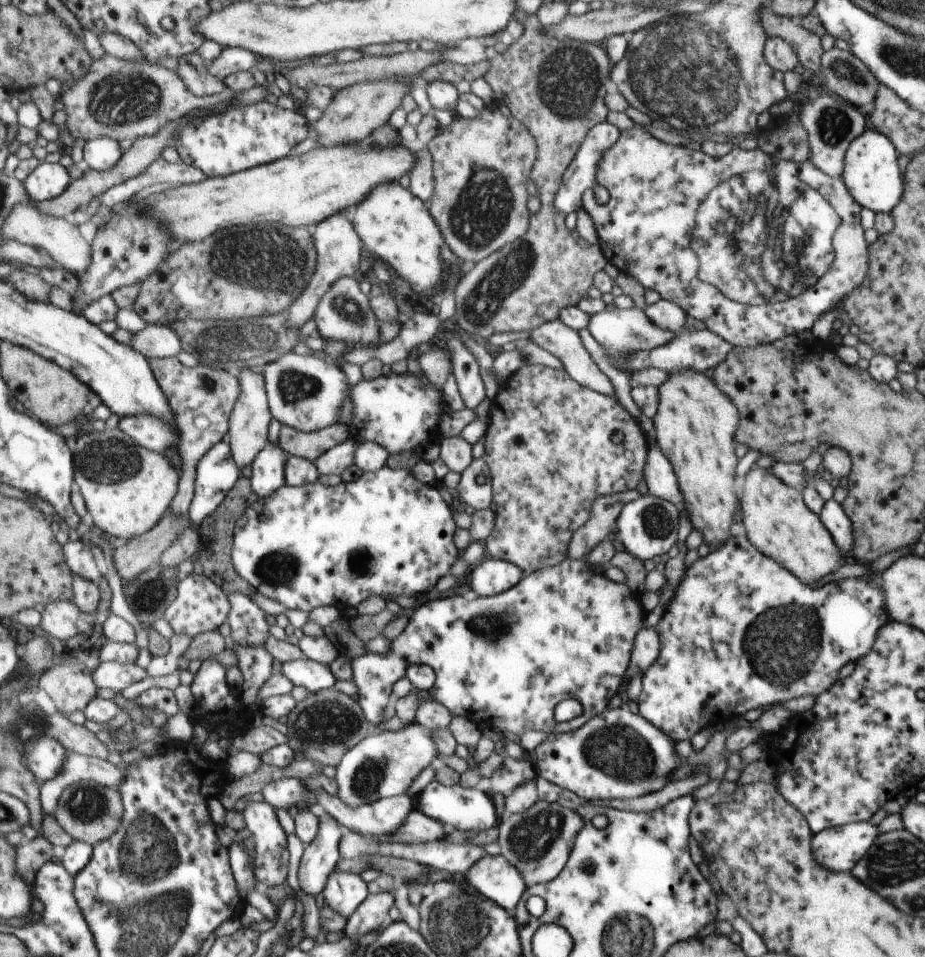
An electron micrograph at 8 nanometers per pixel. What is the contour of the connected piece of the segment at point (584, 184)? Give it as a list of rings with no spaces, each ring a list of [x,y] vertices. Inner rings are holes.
[[[605,121],[605,124],[596,124],[591,127],[587,134],[584,135],[584,140],[577,148],[571,166],[564,172],[564,176],[561,179],[561,186],[559,190],[557,190],[557,196],[553,198],[553,208],[555,208],[557,212],[563,212],[563,214],[577,212],[582,206],[580,202],[581,195],[583,191],[587,189],[591,189],[597,204],[605,204],[605,202],[609,200],[607,190],[605,190],[603,186],[599,186],[599,184],[595,183],[595,172],[597,172],[599,160],[603,160],[603,158],[601,158],[603,152],[605,152],[607,148],[611,148],[611,146],[617,142],[619,134],[620,130]]]

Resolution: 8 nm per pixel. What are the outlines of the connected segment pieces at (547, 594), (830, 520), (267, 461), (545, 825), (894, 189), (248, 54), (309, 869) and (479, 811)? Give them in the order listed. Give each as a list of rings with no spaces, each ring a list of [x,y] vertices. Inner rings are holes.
[[[584,559],[563,560],[563,562],[555,564],[551,568],[544,568],[531,574],[524,574],[515,587],[511,587],[509,590],[504,590],[493,596],[477,597],[475,600],[467,601],[466,597],[457,595],[421,604],[408,618],[408,622],[401,631],[401,634],[391,641],[391,646],[389,646],[389,650],[385,655],[377,657],[375,653],[364,653],[362,656],[351,659],[351,680],[357,688],[357,702],[359,708],[361,708],[361,712],[363,712],[363,718],[369,722],[371,727],[383,720],[383,708],[388,704],[393,683],[404,676],[407,666],[414,664],[427,665],[433,670],[435,682],[433,682],[433,686],[428,690],[429,696],[431,696],[433,701],[443,704],[453,717],[465,716],[467,720],[473,720],[478,726],[499,730],[502,733],[511,732],[515,736],[521,736],[527,730],[541,730],[541,732],[545,732],[547,735],[576,731],[577,728],[587,723],[589,718],[600,715],[604,711],[603,708],[607,706],[607,700],[615,694],[615,690],[617,690],[617,686],[621,682],[621,676],[627,670],[633,638],[635,638],[637,631],[641,629],[644,614],[645,611],[642,609],[639,599],[625,586],[625,583],[616,583],[609,580],[603,572],[595,571],[593,566]],[[567,698],[579,702],[581,705],[581,714],[563,723],[555,722],[553,719],[553,708],[555,704]]]
[[[833,499],[826,500],[817,515],[832,535],[832,540],[836,542],[837,548],[841,548],[841,552],[849,550],[853,544],[852,521],[844,511],[843,506]]]
[[[279,443],[268,444],[257,455],[251,466],[252,475],[250,480],[253,493],[256,493],[259,498],[265,498],[275,494],[279,488],[287,485],[285,466],[287,466],[285,450]]]
[[[537,800],[527,810],[499,821],[495,842],[499,846],[499,855],[513,864],[519,874],[523,874],[523,884],[528,888],[547,883],[547,880],[555,879],[564,870],[575,834],[581,830],[583,823],[574,809]]]
[[[873,128],[865,130],[857,137],[857,144],[849,148],[849,160],[845,160],[845,176],[840,176],[848,187],[853,200],[861,208],[874,213],[889,213],[899,202],[901,196],[901,172],[897,168],[897,152],[895,145],[884,135]]]
[[[227,47],[221,52],[221,56],[208,67],[213,76],[225,80],[232,74],[243,71],[254,71],[255,64],[259,60],[257,53],[243,47]]]
[[[314,802],[310,808],[320,818],[317,838],[305,846],[298,870],[300,888],[309,896],[317,896],[326,887],[331,873],[338,868],[341,852],[339,844],[344,827],[321,804]]]
[[[435,779],[416,794],[417,804],[413,808],[435,820],[437,824],[444,824],[448,830],[475,831],[485,830],[495,826],[495,806],[490,794],[472,788],[461,788],[461,785],[443,786]]]

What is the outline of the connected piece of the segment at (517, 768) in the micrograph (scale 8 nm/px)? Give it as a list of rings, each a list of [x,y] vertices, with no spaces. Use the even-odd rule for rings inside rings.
[[[503,756],[500,767],[489,778],[491,793],[497,792],[501,796],[509,796],[519,784],[535,778],[534,767],[527,760],[515,760],[511,757]]]

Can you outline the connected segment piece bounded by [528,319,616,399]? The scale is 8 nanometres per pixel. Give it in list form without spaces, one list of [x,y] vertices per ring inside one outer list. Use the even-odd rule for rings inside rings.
[[[555,319],[530,330],[528,340],[531,340],[533,344],[537,344],[539,348],[543,348],[543,350],[551,353],[557,360],[560,360],[562,368],[568,373],[569,377],[572,377],[574,381],[577,381],[577,384],[580,384],[585,388],[593,389],[593,392],[601,393],[601,396],[616,398],[609,378],[601,373],[599,368],[594,365],[593,360],[589,358],[589,353],[581,344],[578,331],[567,328],[565,324],[561,324],[559,320]]]

